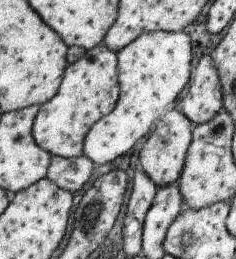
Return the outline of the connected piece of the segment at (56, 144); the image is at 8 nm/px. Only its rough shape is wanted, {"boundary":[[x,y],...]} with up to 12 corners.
{"boundary":[[105,44],[67,65],[40,106],[34,141],[84,154],[93,124],[115,108],[117,53]]}

